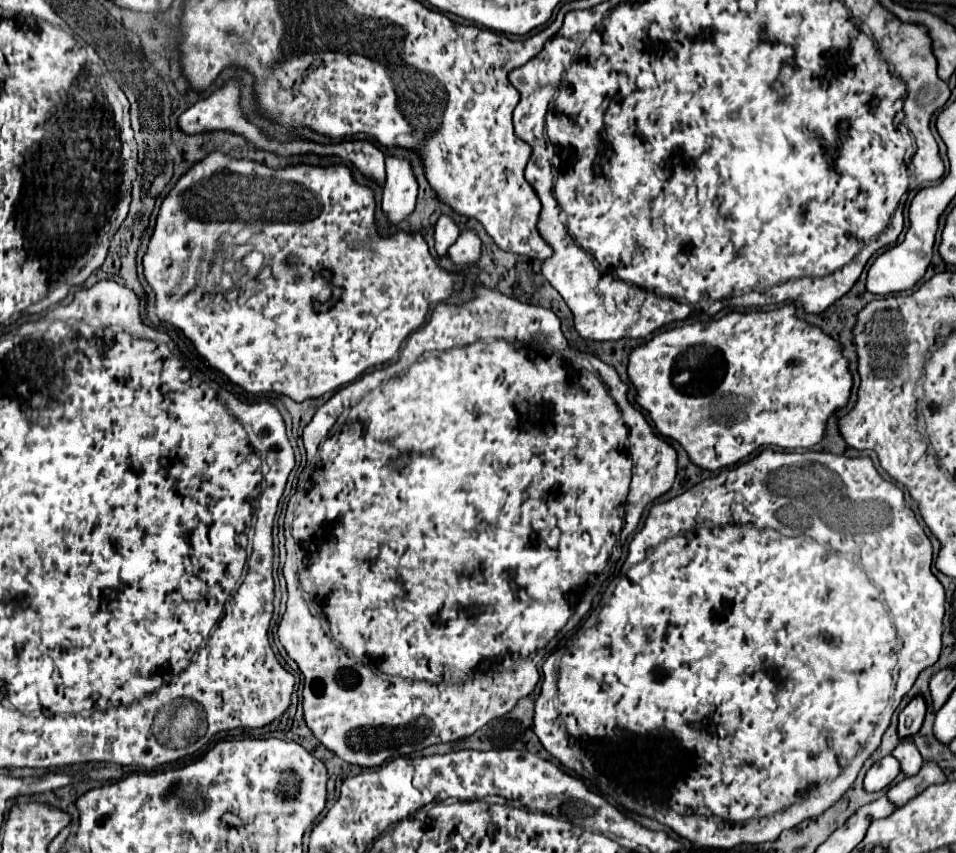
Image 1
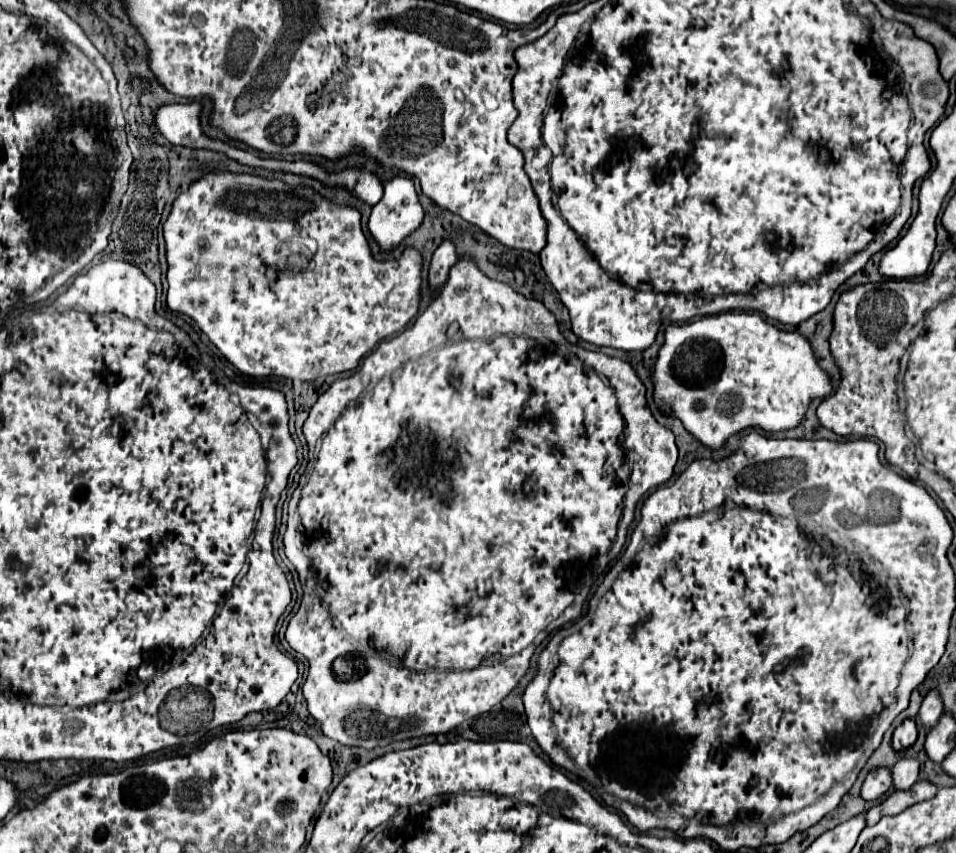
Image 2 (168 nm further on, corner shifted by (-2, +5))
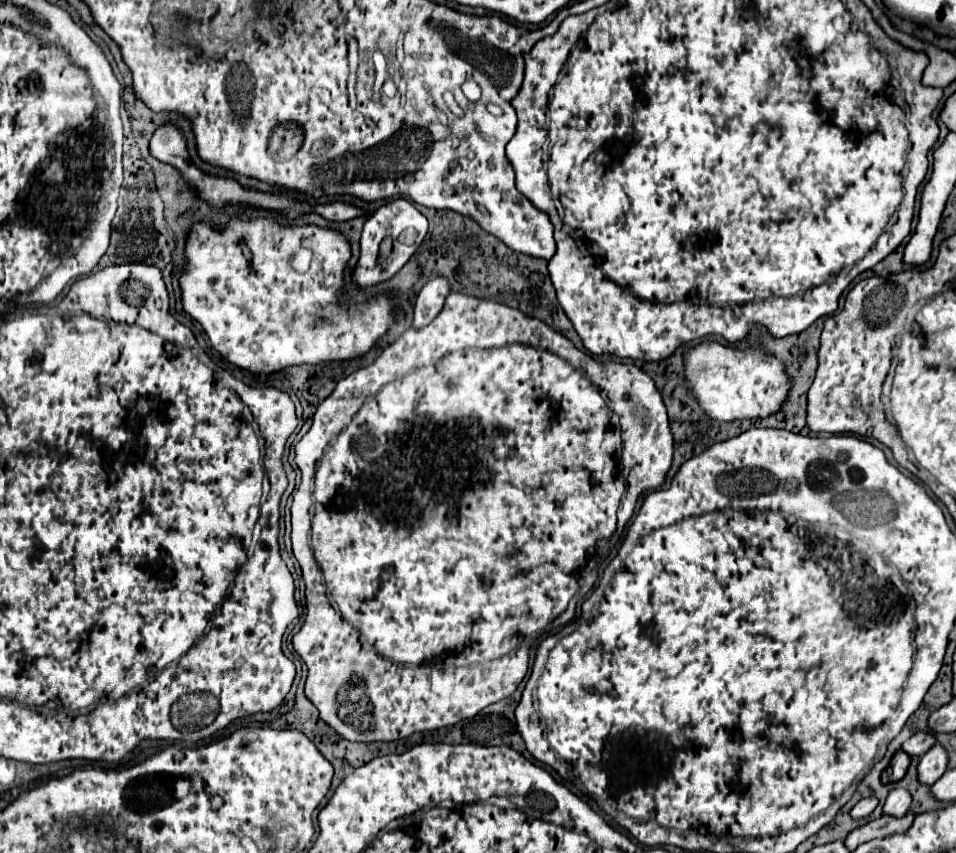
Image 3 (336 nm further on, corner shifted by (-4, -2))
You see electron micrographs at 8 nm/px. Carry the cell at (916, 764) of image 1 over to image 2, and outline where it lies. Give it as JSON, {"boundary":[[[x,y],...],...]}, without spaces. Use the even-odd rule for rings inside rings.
{"boundary":[[[900,757],[900,761],[892,767],[894,789],[910,789],[918,781],[918,761],[914,757]]]}

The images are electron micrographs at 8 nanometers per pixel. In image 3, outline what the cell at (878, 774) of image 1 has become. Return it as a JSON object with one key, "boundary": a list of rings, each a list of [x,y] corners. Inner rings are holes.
{"boundary":[[[864,798],[864,800],[860,800],[852,810],[850,810],[850,816],[852,818],[856,818],[856,820],[860,820],[860,818],[866,818],[866,816],[870,816],[872,812],[874,812],[874,808],[878,806],[878,800],[876,798]]]}

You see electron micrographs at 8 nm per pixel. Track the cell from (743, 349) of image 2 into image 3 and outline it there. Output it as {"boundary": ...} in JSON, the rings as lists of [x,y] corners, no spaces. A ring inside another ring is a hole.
{"boundary":[[[704,342],[684,356],[684,364],[686,380],[692,386],[704,414],[712,420],[732,422],[744,418],[766,418],[776,414],[788,398],[790,380],[784,364],[762,350],[740,352],[716,342]]]}

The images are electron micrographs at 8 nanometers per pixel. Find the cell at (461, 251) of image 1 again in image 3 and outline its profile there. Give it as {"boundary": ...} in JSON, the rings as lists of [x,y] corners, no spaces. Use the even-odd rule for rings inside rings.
{"boundary":[[[452,292],[452,294],[448,294],[448,298],[446,298],[446,304],[444,304],[444,308],[442,308],[442,312],[440,312],[440,314],[438,314],[438,316],[436,316],[436,318],[434,318],[434,320],[432,320],[432,322],[430,322],[430,324],[428,324],[428,326],[426,326],[426,328],[422,328],[422,330],[406,330],[406,332],[404,332],[404,334],[402,334],[402,336],[400,336],[400,338],[398,338],[398,340],[396,340],[396,342],[394,342],[394,344],[390,344],[390,346],[388,346],[388,348],[384,348],[384,352],[382,352],[382,354],[380,354],[380,356],[378,356],[378,358],[376,358],[376,360],[374,360],[374,362],[372,362],[372,364],[370,364],[370,366],[364,366],[364,368],[362,368],[362,370],[356,370],[356,372],[354,372],[354,374],[350,374],[350,376],[348,376],[348,378],[342,378],[342,380],[340,380],[340,382],[338,382],[338,384],[336,384],[336,388],[334,388],[334,392],[332,392],[332,394],[330,394],[330,396],[328,396],[328,398],[326,398],[326,400],[324,400],[324,402],[322,402],[322,404],[320,404],[320,406],[318,406],[318,410],[316,410],[316,414],[314,414],[314,422],[312,422],[312,428],[310,428],[310,430],[308,430],[308,432],[306,432],[306,434],[304,434],[304,436],[302,436],[302,440],[300,440],[300,442],[298,442],[298,444],[296,444],[296,458],[294,458],[294,460],[296,460],[296,464],[298,464],[298,468],[300,468],[300,476],[302,476],[302,480],[300,480],[300,488],[298,488],[298,492],[296,492],[296,494],[294,494],[294,504],[292,504],[292,550],[294,550],[294,556],[296,556],[296,560],[298,560],[298,564],[300,564],[300,568],[302,568],[302,580],[304,580],[304,586],[306,586],[306,620],[304,620],[304,624],[302,624],[302,628],[300,628],[300,632],[298,632],[298,634],[294,634],[294,640],[292,640],[292,644],[294,644],[294,650],[296,650],[296,652],[298,652],[298,654],[300,654],[300,658],[302,658],[302,660],[304,660],[304,662],[306,662],[306,666],[308,666],[308,678],[306,678],[306,696],[308,696],[308,700],[310,700],[310,702],[312,702],[312,704],[314,704],[314,706],[316,706],[316,708],[318,708],[318,712],[320,712],[320,718],[322,718],[322,720],[324,720],[324,722],[326,722],[326,724],[330,724],[330,726],[332,726],[332,728],[334,728],[334,730],[336,730],[336,732],[338,732],[338,734],[340,734],[340,736],[344,736],[344,738],[346,738],[346,740],[352,740],[352,742],[376,742],[376,740],[400,740],[400,738],[408,738],[408,736],[410,736],[410,734],[414,734],[414,732],[426,732],[426,730],[438,730],[438,728],[444,728],[444,726],[452,726],[452,724],[456,724],[456,722],[460,722],[460,720],[466,720],[466,718],[474,718],[474,716],[476,716],[476,714],[478,714],[478,712],[480,712],[480,710],[482,710],[482,708],[486,708],[486,706],[490,706],[490,704],[494,704],[494,702],[498,702],[498,700],[502,700],[502,698],[508,698],[508,696],[512,696],[512,694],[514,694],[514,692],[516,692],[516,688],[518,688],[518,684],[520,684],[520,682],[522,682],[522,680],[524,680],[524,676],[526,676],[526,672],[528,672],[528,652],[529,652],[529,649],[528,649],[528,648],[525,648],[525,647],[524,647],[524,648],[523,648],[523,649],[522,649],[522,650],[520,650],[520,651],[521,651],[521,654],[518,654],[518,652],[516,652],[516,650],[518,650],[518,648],[520,648],[520,640],[522,640],[522,638],[528,638],[528,636],[532,636],[532,634],[534,634],[534,632],[538,632],[538,630],[542,630],[542,628],[546,628],[546,626],[548,626],[548,624],[550,624],[550,622],[552,622],[552,620],[554,620],[554,618],[556,618],[556,619],[555,619],[555,620],[554,620],[554,621],[553,621],[553,622],[552,622],[552,623],[551,623],[551,625],[550,625],[550,626],[549,626],[549,627],[551,627],[551,626],[552,626],[552,628],[556,628],[556,627],[562,627],[562,626],[565,626],[565,625],[567,625],[567,624],[568,624],[568,623],[570,623],[570,622],[571,622],[571,621],[572,621],[572,620],[573,620],[573,619],[574,619],[574,618],[575,618],[575,614],[576,614],[576,608],[577,608],[577,604],[578,604],[578,602],[579,602],[579,601],[580,601],[580,600],[581,600],[581,599],[582,599],[582,598],[583,598],[583,597],[584,597],[584,596],[585,596],[585,595],[586,595],[586,594],[587,594],[587,593],[585,593],[585,592],[583,592],[583,590],[580,590],[580,592],[578,592],[578,600],[576,600],[576,602],[570,602],[570,598],[572,598],[572,596],[574,596],[574,594],[576,594],[576,590],[578,590],[578,588],[580,588],[580,580],[582,580],[582,576],[584,576],[584,572],[582,572],[582,570],[584,570],[584,566],[586,566],[586,562],[588,562],[588,558],[590,558],[590,556],[594,556],[594,554],[596,554],[596,552],[598,552],[598,550],[602,550],[602,546],[604,546],[604,544],[606,544],[606,540],[608,540],[608,538],[610,538],[610,536],[612,536],[612,537],[611,537],[611,538],[610,538],[610,540],[609,540],[609,541],[610,541],[610,544],[611,544],[611,546],[615,546],[615,545],[616,545],[616,543],[617,543],[617,541],[619,541],[619,540],[620,540],[620,538],[621,538],[621,537],[622,537],[622,536],[623,536],[623,535],[624,535],[624,533],[625,533],[625,531],[624,531],[624,530],[625,530],[625,528],[626,528],[626,525],[627,525],[627,523],[628,523],[628,522],[629,522],[629,520],[630,520],[630,518],[632,518],[632,514],[634,514],[634,508],[636,508],[636,498],[638,498],[638,496],[640,496],[640,494],[642,494],[642,492],[644,492],[644,490],[652,490],[652,488],[660,488],[660,486],[662,486],[662,484],[664,484],[664,478],[666,478],[666,472],[668,472],[668,470],[670,470],[670,464],[672,464],[672,444],[674,444],[674,438],[672,438],[672,434],[670,434],[670,424],[668,424],[668,416],[666,416],[666,406],[664,406],[664,402],[662,402],[662,396],[660,396],[660,392],[658,392],[658,390],[656,390],[656,386],[654,386],[654,380],[652,380],[652,378],[650,378],[650,376],[648,376],[648,374],[644,374],[644,372],[642,372],[642,370],[640,370],[640,368],[636,368],[636,366],[632,366],[632,364],[618,364],[618,362],[614,362],[614,360],[610,360],[610,362],[598,362],[598,360],[594,360],[594,358],[592,358],[592,356],[588,356],[588,354],[584,354],[584,352],[580,352],[580,350],[578,350],[578,348],[576,348],[576,346],[574,346],[574,344],[572,344],[572,342],[570,342],[570,340],[568,340],[568,338],[564,338],[564,336],[562,336],[562,334],[558,334],[558,332],[554,332],[554,330],[552,330],[552,328],[550,328],[550,326],[546,326],[546,324],[544,324],[544,322],[540,322],[540,320],[536,320],[536,318],[530,318],[530,316],[524,316],[524,314],[522,314],[522,312],[520,312],[520,310],[514,310],[514,308],[508,308],[508,306],[506,306],[506,304],[500,304],[500,302],[492,302],[492,300],[480,300],[480,298],[474,298],[474,296],[464,296],[464,294],[454,294],[454,292]],[[620,444],[622,444],[622,447],[623,447],[623,448],[622,448],[622,462],[624,462],[624,466],[626,466],[626,468],[630,468],[630,472],[628,472],[628,492],[626,492],[626,494],[624,494],[624,490],[626,490],[626,480],[624,480],[624,476],[622,476],[622,468],[620,468]],[[312,486],[314,486],[314,518],[312,518],[312,512],[310,512],[310,508],[312,508]],[[378,498],[386,498],[386,504],[388,504],[388,506],[386,506],[386,508],[384,508],[384,510],[380,510],[380,506],[378,506]],[[310,524],[312,524],[312,548],[314,548],[314,556],[316,556],[316,558],[314,558],[314,556],[312,556],[312,548],[310,548],[310,538],[308,538],[308,536],[310,536]],[[340,688],[344,688],[344,720],[342,720],[342,718],[340,718],[340,706],[342,706],[342,704],[340,704],[340,702],[338,702],[338,692],[340,692]],[[364,694],[366,694],[366,696],[368,696],[368,698],[370,698],[370,704],[372,704],[372,706],[364,706]]]}

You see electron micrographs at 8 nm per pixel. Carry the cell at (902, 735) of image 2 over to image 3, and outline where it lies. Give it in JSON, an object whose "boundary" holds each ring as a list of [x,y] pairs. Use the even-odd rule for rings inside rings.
{"boundary":[[[898,750],[890,762],[890,782],[898,782],[904,778],[904,772],[910,764],[910,756],[904,756],[902,750]]]}

